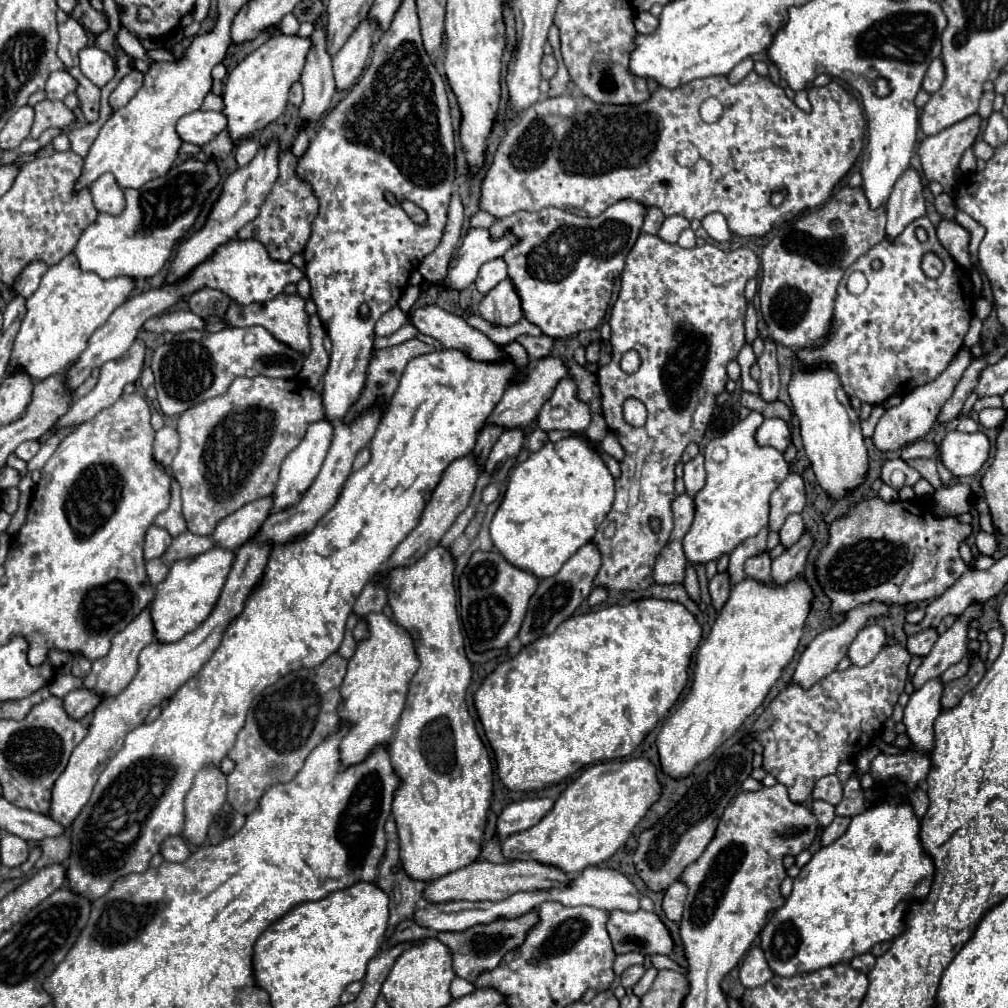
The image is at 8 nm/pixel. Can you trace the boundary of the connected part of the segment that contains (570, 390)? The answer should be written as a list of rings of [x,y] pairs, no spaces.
[[[571,378],[559,380],[553,396],[543,404],[537,418],[537,426],[545,432],[551,430],[585,432],[589,422],[591,422],[589,404],[579,400],[577,384]]]

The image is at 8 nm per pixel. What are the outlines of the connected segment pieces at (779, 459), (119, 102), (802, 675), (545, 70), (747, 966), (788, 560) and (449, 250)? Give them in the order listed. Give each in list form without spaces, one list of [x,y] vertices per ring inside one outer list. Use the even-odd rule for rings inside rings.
[[[751,412],[727,434],[713,438],[705,448],[707,482],[695,494],[695,518],[683,538],[685,556],[693,564],[707,564],[729,554],[745,538],[755,536],[763,526],[767,526],[769,496],[787,478],[789,464],[785,462],[783,452],[775,448],[759,448],[755,444],[755,428],[759,428],[761,422],[763,416]],[[715,448],[725,450],[721,460]]]
[[[133,68],[129,74],[123,76],[123,80],[121,80],[121,82],[117,84],[117,88],[111,92],[111,96],[109,96],[109,106],[111,106],[113,110],[123,108],[123,106],[137,94],[137,90],[139,90],[141,86],[143,86],[143,74]]]
[[[871,602],[871,604],[865,604],[865,606],[857,606],[857,608],[849,610],[849,614],[847,614],[847,618],[845,618],[843,624],[839,624],[839,626],[835,626],[835,628],[831,628],[831,630],[825,630],[825,632],[821,632],[821,634],[817,634],[817,636],[809,642],[809,646],[805,648],[805,652],[799,656],[797,668],[795,668],[795,672],[793,672],[789,684],[801,686],[801,688],[807,690],[807,688],[811,688],[815,682],[819,682],[823,676],[831,674],[831,672],[837,668],[839,660],[847,654],[847,648],[849,648],[851,640],[853,640],[853,638],[857,636],[857,632],[869,622],[869,618],[871,618],[871,616],[883,616],[883,614],[887,614],[887,610],[889,610],[889,606],[879,604],[879,602]]]
[[[543,56],[543,62],[541,62],[541,74],[545,80],[551,80],[557,72],[557,60],[555,56]]]
[[[759,946],[751,948],[739,968],[739,980],[745,988],[757,988],[763,986],[765,982],[769,982],[773,978],[771,968],[767,966],[767,960],[763,956],[763,950]]]
[[[805,532],[803,538],[795,546],[791,546],[779,558],[775,558],[773,566],[771,566],[771,584],[783,586],[789,580],[793,580],[795,576],[803,574],[805,560],[807,560],[811,544],[813,544],[813,538],[809,532]]]
[[[453,194],[451,196],[449,218],[447,218],[447,228],[445,228],[443,240],[419,264],[419,272],[423,274],[423,278],[429,284],[443,284],[445,274],[447,274],[447,268],[449,268],[449,260],[453,256],[453,250],[455,250],[457,240],[459,240],[459,234],[461,234],[461,224],[463,224],[463,204],[461,204],[459,194]]]

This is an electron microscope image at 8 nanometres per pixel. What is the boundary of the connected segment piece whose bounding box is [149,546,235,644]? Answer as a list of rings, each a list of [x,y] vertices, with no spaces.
[[[215,546],[203,556],[191,560],[177,560],[169,568],[167,578],[157,586],[155,598],[149,608],[157,642],[177,642],[207,618],[207,612],[211,612],[211,604],[215,604],[215,600],[219,598],[219,588],[223,588],[223,580],[227,580],[233,558],[235,554],[231,550]]]

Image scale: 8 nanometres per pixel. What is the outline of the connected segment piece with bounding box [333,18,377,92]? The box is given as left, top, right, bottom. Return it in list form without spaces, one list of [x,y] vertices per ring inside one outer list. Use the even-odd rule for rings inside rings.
[[[369,18],[363,20],[363,24],[355,30],[355,36],[351,36],[351,40],[347,40],[347,44],[333,56],[333,74],[339,92],[349,90],[361,76],[371,50],[371,38],[375,30],[377,30],[375,22],[371,22]]]

